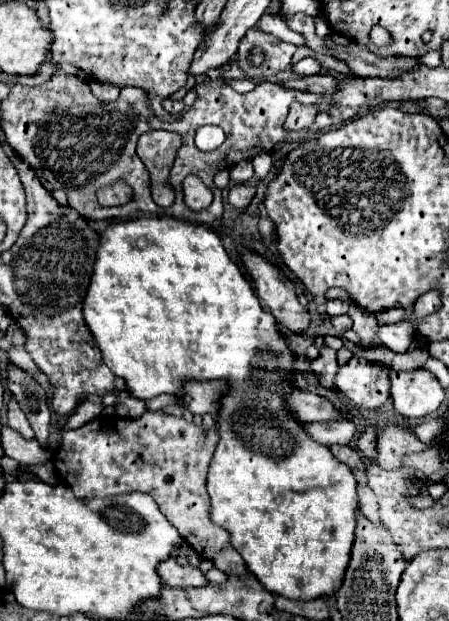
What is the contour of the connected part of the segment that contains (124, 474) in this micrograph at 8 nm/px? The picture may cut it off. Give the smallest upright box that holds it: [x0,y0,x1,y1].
[53,410,231,560]

